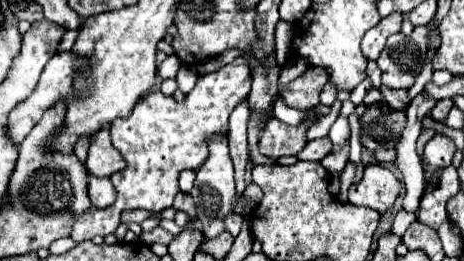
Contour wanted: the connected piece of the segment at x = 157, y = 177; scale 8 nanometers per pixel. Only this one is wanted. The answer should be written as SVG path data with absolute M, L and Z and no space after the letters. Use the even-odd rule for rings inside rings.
M236 58L226 68L200 76L196 86L186 94L182 102L162 92L150 92L132 110L130 118L116 120L110 126L112 144L126 158L126 170L112 174L110 180L116 188L116 202L106 210L91 207L88 212L75 216L70 238L74 242L92 240L94 236L114 234L124 210L150 210L162 212L172 208L174 196L178 194L178 174L186 168L196 170L206 160L204 138L216 132L228 130L230 112L244 102L250 92L250 66L244 58Z

